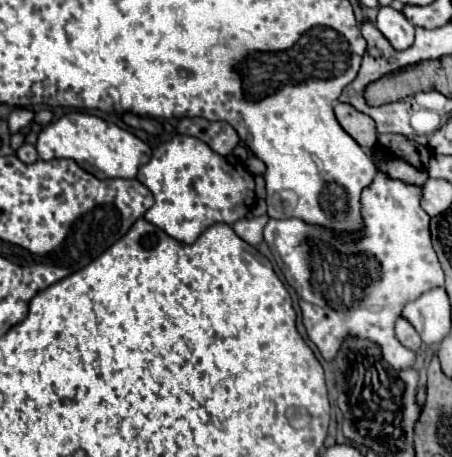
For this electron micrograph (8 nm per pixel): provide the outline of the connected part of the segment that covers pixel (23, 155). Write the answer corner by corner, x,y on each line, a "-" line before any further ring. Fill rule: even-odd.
24,143
24,145
16,151
16,155
18,155
18,159
20,159
22,163
34,163
34,161
38,159
36,147
34,147
34,145
28,145
28,143

